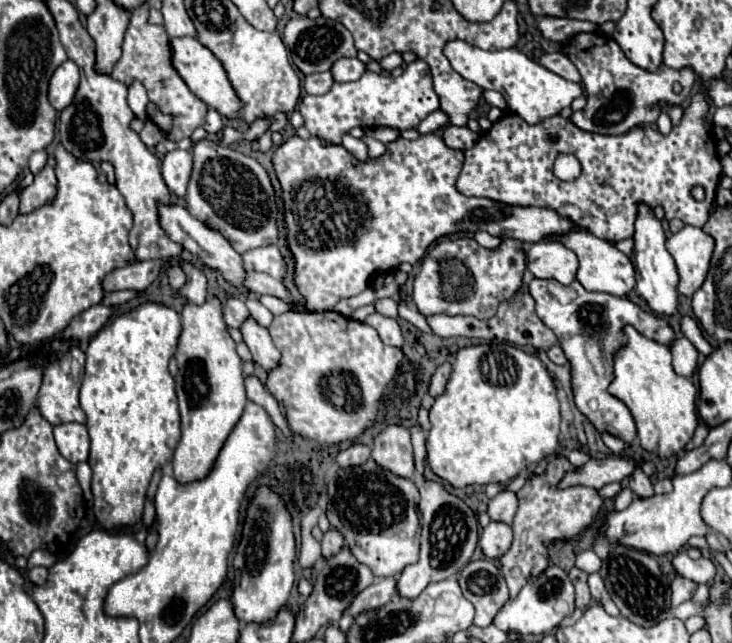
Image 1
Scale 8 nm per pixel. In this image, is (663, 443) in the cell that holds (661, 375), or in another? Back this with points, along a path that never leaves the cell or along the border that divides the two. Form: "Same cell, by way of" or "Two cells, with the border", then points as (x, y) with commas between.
Same cell, by way of (661, 409)

